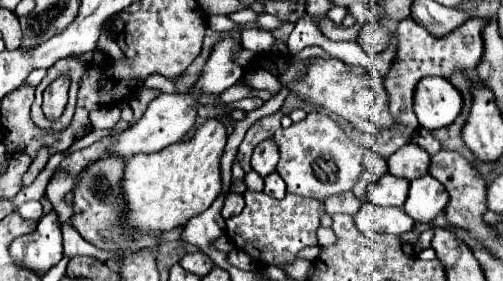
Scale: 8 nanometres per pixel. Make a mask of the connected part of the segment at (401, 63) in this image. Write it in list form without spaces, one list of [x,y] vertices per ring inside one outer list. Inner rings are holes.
[[[405,19],[399,23],[399,29],[395,33],[397,41],[399,41],[399,51],[397,51],[397,59],[391,65],[391,71],[385,79],[385,89],[389,93],[389,111],[395,117],[395,125],[391,129],[385,129],[377,135],[367,135],[361,133],[359,137],[359,145],[371,147],[373,151],[377,151],[381,157],[391,157],[399,147],[403,147],[411,133],[419,127],[417,117],[413,113],[413,91],[415,85],[419,83],[419,79],[427,77],[427,75],[451,75],[455,71],[463,71],[463,73],[471,73],[475,69],[475,65],[479,63],[479,57],[483,55],[483,25],[487,25],[487,19],[467,19],[463,25],[459,25],[457,29],[453,29],[451,33],[443,35],[443,37],[433,37],[427,29],[423,29],[421,25],[417,25],[413,19]]]

